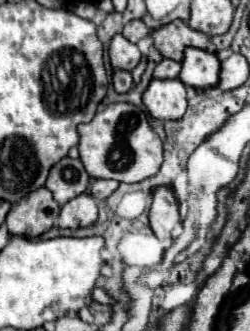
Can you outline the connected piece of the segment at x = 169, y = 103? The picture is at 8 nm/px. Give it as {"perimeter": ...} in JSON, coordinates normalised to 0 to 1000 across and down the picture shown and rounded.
{"perimeter":[[[612,239],[572,281],[572,311],[620,360],[724,360],[748,329],[740,257],[716,239]]]}

